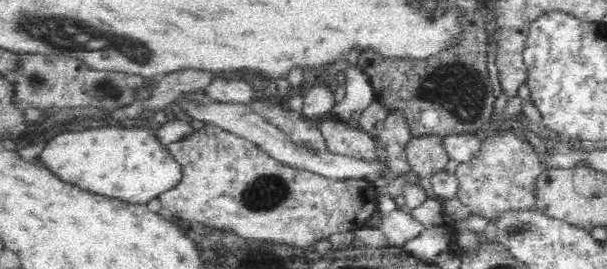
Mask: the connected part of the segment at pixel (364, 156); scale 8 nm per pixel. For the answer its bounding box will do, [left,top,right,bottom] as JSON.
[318,120,378,163]

